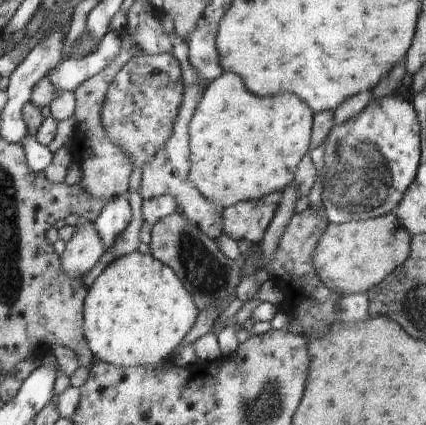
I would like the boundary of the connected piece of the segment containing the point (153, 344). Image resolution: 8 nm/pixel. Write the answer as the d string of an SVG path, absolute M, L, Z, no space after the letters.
M135 250L113 260L90 285L83 331L95 361L117 367L157 366L189 333L199 312L169 266Z

